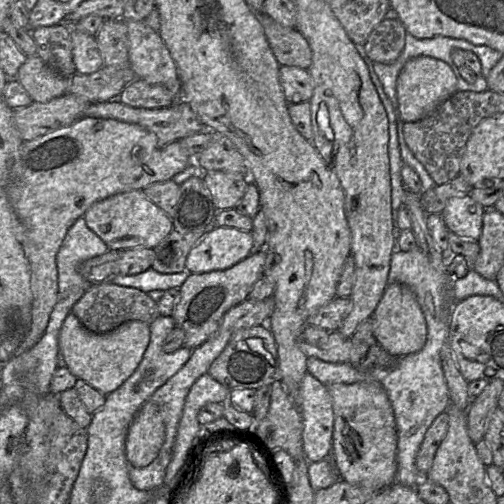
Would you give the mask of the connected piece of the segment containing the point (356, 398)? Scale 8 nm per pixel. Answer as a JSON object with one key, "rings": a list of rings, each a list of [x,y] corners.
{"rings":[[[375,380],[327,386],[332,399],[334,431],[332,456],[340,478],[353,485],[381,491],[392,485],[397,471],[397,431],[392,405]]]}

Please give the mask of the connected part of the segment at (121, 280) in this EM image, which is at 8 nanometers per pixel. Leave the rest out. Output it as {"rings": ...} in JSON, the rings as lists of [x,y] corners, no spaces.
{"rings":[[[150,267],[135,275],[115,274],[110,276],[107,281],[119,286],[137,288],[147,293],[157,303],[162,298],[164,291],[170,288],[180,288],[190,274],[192,273],[186,270],[180,273],[162,274]]]}

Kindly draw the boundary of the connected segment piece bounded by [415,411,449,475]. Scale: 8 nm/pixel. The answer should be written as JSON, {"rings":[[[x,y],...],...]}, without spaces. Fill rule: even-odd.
{"rings":[[[447,412],[440,413],[432,422],[430,427],[427,429],[424,439],[420,445],[418,453],[416,455],[416,467],[420,473],[420,475],[426,475],[433,464],[433,460],[436,454],[436,451],[441,444],[442,440],[445,438],[447,431],[448,431],[448,423],[449,423],[449,416]]]}

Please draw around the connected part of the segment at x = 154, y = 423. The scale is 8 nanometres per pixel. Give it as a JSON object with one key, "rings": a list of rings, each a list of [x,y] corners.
{"rings":[[[146,401],[130,423],[125,438],[125,457],[136,468],[148,466],[165,440],[165,425],[158,406]]]}

